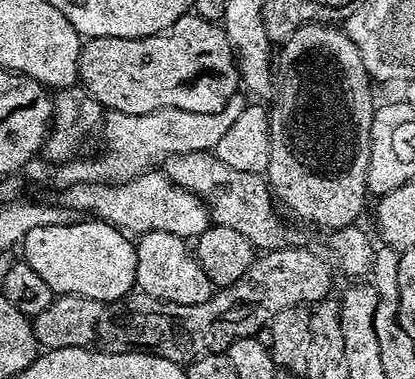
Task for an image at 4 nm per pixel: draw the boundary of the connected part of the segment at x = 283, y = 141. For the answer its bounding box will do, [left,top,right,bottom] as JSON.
[264,22,376,230]

